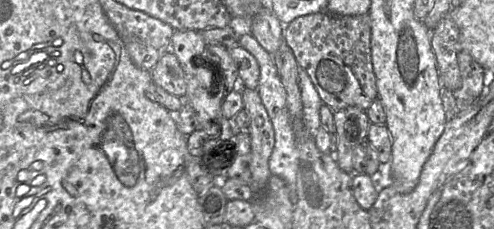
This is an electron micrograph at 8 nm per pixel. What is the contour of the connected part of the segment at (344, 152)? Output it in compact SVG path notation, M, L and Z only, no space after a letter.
M355 106L334 111L334 122L338 142L336 153L331 155L344 172L352 174L353 150L367 138L371 122L366 111Z

